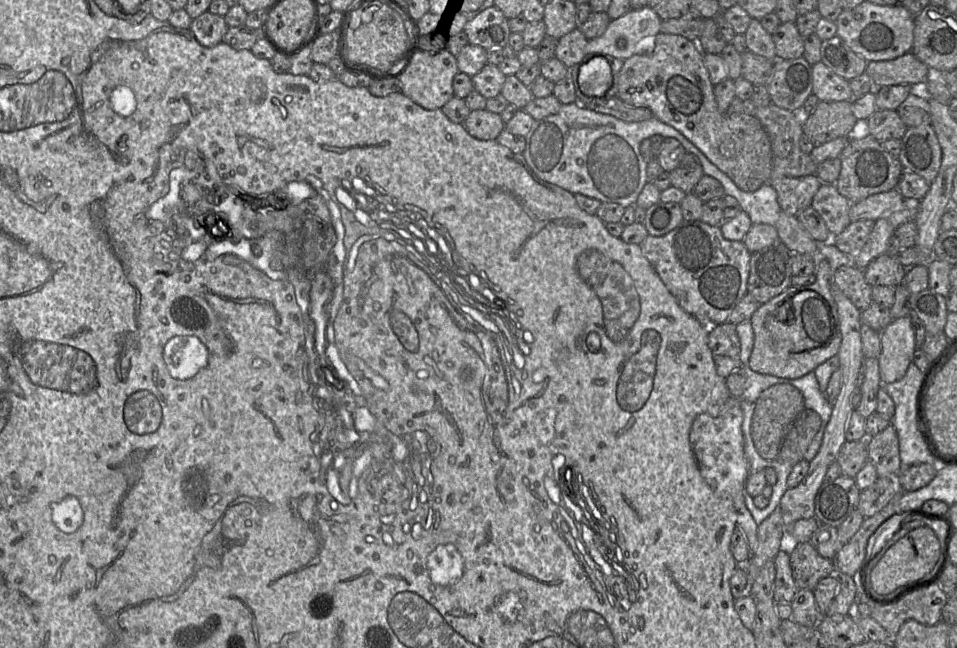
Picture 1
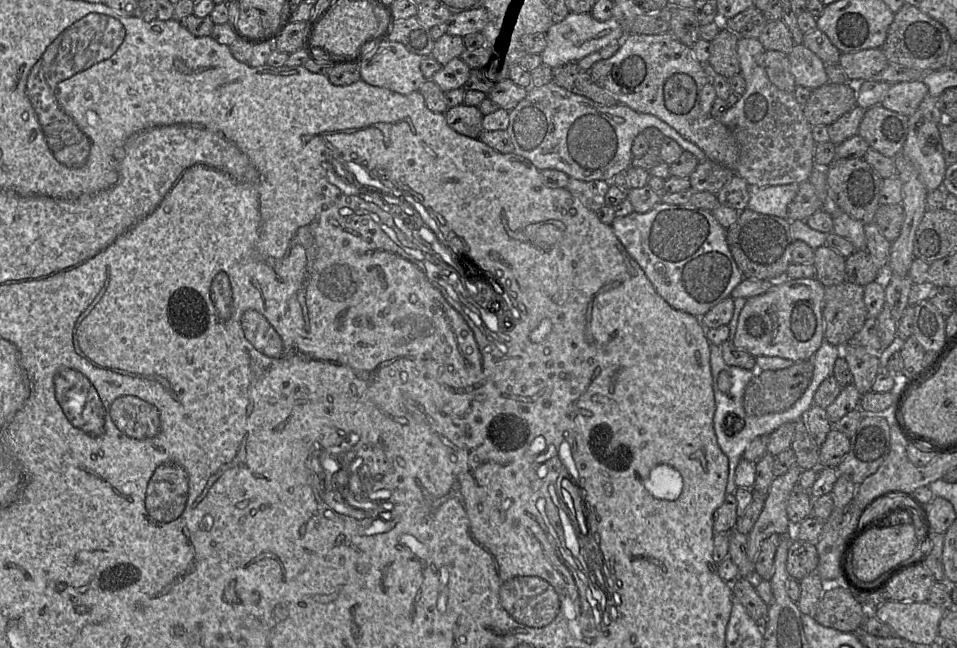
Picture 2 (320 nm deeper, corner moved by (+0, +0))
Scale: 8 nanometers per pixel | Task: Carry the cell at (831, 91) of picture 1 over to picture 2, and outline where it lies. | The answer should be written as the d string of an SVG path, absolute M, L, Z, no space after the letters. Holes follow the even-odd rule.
M795 44L788 58L796 86L813 90L829 82L825 63L804 44Z

